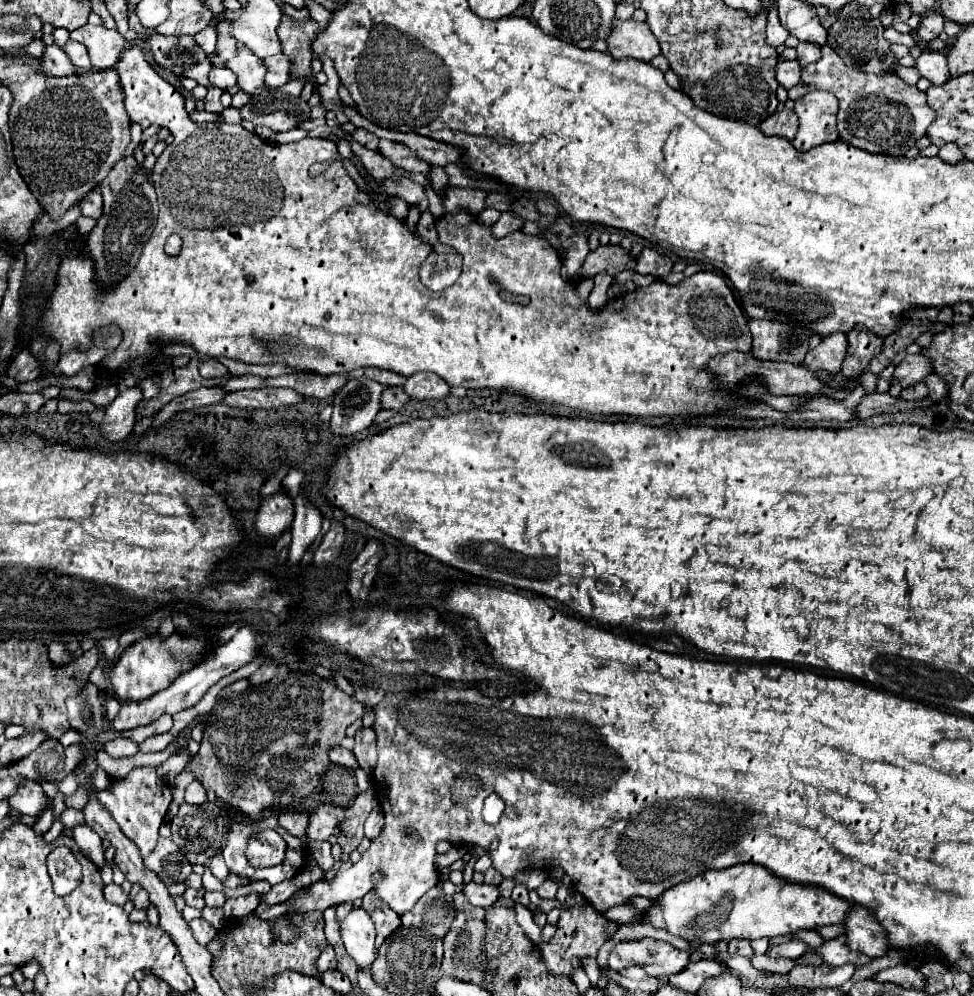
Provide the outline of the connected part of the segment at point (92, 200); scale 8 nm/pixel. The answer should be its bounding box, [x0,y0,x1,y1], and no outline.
[79,190,103,218]

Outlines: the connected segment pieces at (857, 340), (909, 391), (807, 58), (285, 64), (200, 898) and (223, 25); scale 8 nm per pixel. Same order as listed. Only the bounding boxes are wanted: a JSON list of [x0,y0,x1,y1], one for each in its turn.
[[841,326,883,378],[901,382,929,400],[795,42,821,66],[265,54,291,88],[182,888,205,909],[217,20,237,60]]

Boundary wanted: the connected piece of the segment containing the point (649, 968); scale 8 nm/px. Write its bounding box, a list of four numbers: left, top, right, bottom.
[609,938,689,976]

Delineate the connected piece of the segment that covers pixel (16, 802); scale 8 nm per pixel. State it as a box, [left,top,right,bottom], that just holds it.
[9,780,47,816]

